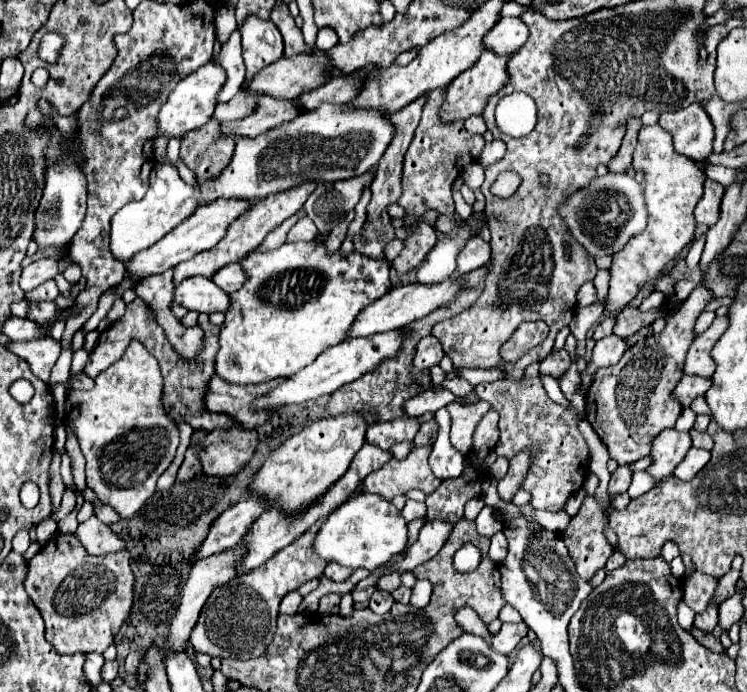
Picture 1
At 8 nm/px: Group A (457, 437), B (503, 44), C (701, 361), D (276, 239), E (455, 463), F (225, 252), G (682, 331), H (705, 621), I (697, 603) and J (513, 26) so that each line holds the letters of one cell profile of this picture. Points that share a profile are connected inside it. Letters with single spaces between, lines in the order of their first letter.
A
B J
C
D
E
F
G
H
I

